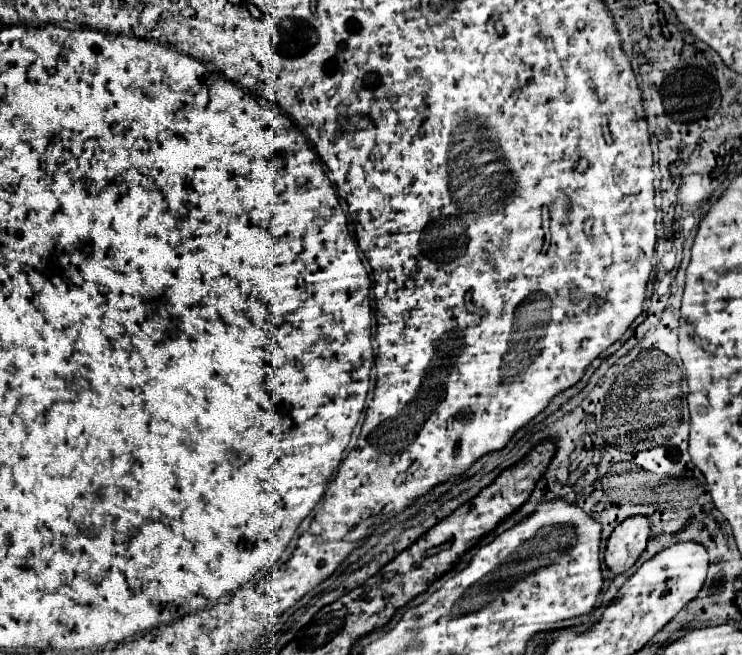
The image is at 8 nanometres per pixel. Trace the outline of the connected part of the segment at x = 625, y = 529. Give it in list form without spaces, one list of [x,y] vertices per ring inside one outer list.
[[[630,517],[612,531],[604,551],[604,563],[614,575],[626,573],[642,555],[650,535],[650,525],[648,517]]]

